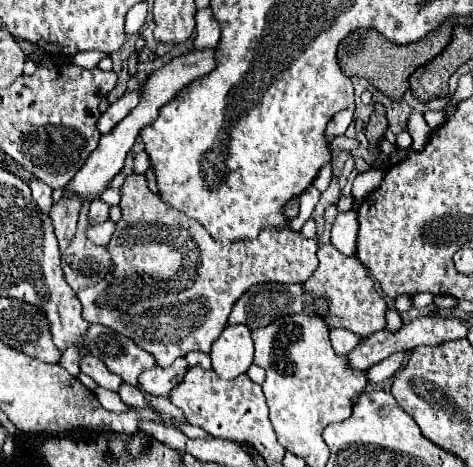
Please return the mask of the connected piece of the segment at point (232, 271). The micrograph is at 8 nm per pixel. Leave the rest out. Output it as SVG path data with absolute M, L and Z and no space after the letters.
M133 173L125 179L123 187L121 187L121 219L117 221L115 225L115 233L107 245L107 251L111 255L117 255L117 265L113 267L113 273L109 273L109 281L101 281L101 283L95 283L91 287L85 287L77 293L81 305L83 305L83 319L87 323L99 323L99 325L105 325L105 327L111 327L113 331L125 335L125 337L131 337L139 347L143 347L145 351L149 351L155 359L157 359L157 365L161 367L167 367L171 365L177 357L183 357L185 353L189 351L201 351L201 353L209 353L213 341L221 335L221 331L225 329L227 325L227 317L233 309L233 305L237 303L237 299L251 287L251 285L257 285L257 283L265 283L265 281L275 281L275 283L305 283L317 269L317 239L303 239L299 237L299 233L293 233L289 229L261 229L261 233L255 237L255 239L245 239L245 241L231 241L231 243L221 243L217 239L213 239L207 229L203 229L203 225L199 225L199 221L195 219L189 219L187 215L179 213L177 209L173 209L171 205L167 205L165 201L161 201L157 195L153 195L147 187L147 179L143 173Z

